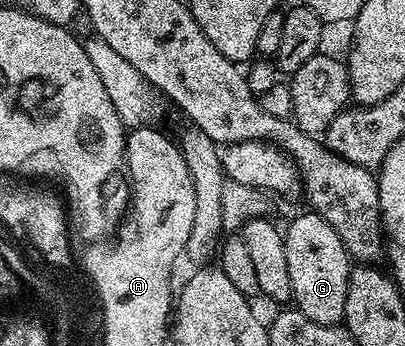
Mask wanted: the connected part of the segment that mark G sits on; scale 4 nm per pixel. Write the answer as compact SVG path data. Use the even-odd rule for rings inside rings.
M314 212L306 213L297 215L285 226L283 235L293 306L317 324L337 326L343 321L345 292L349 292L353 259L348 254L341 236L333 232L333 228L322 216Z

